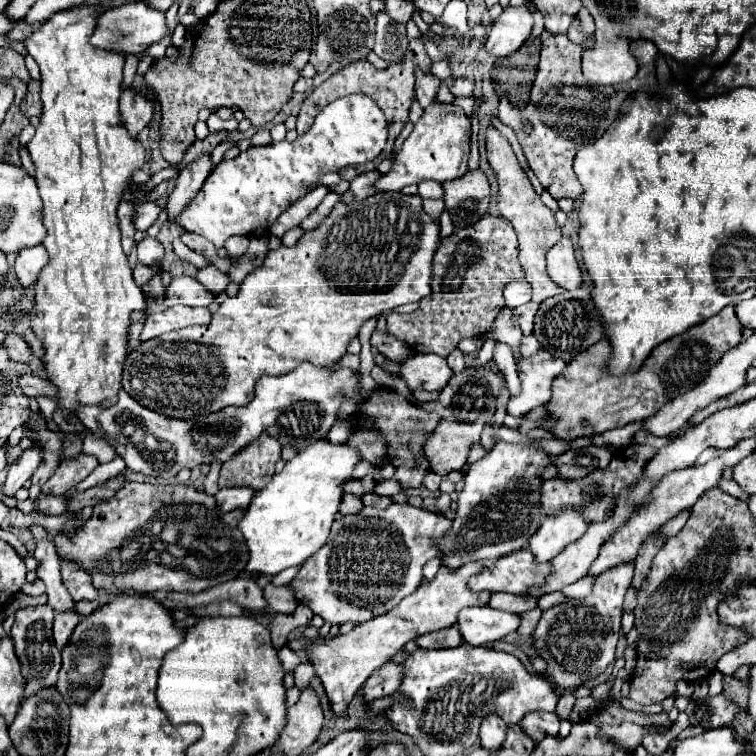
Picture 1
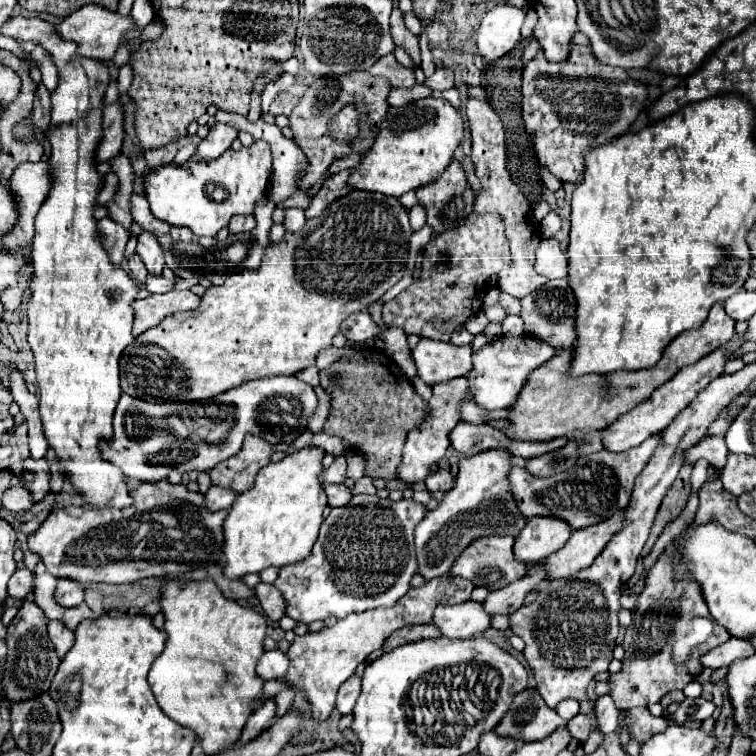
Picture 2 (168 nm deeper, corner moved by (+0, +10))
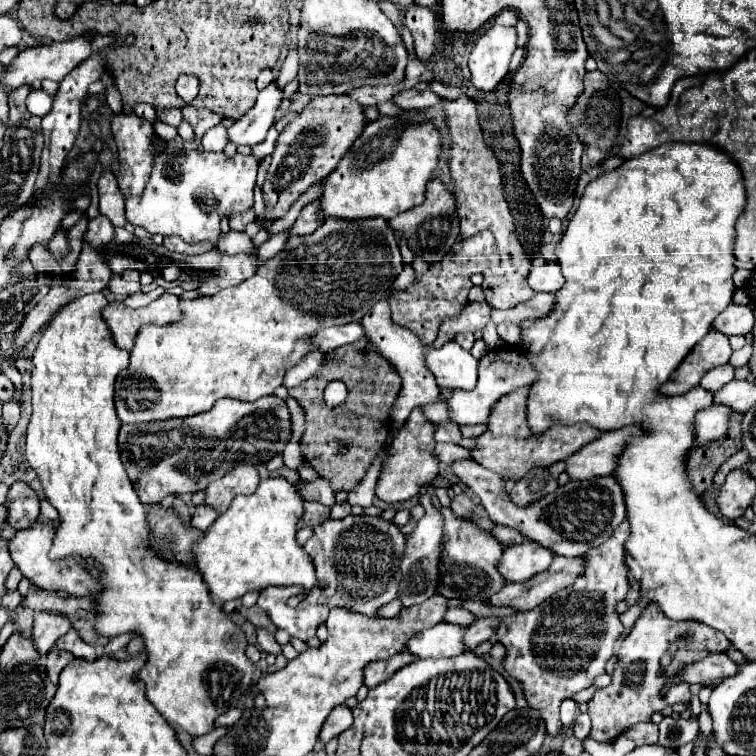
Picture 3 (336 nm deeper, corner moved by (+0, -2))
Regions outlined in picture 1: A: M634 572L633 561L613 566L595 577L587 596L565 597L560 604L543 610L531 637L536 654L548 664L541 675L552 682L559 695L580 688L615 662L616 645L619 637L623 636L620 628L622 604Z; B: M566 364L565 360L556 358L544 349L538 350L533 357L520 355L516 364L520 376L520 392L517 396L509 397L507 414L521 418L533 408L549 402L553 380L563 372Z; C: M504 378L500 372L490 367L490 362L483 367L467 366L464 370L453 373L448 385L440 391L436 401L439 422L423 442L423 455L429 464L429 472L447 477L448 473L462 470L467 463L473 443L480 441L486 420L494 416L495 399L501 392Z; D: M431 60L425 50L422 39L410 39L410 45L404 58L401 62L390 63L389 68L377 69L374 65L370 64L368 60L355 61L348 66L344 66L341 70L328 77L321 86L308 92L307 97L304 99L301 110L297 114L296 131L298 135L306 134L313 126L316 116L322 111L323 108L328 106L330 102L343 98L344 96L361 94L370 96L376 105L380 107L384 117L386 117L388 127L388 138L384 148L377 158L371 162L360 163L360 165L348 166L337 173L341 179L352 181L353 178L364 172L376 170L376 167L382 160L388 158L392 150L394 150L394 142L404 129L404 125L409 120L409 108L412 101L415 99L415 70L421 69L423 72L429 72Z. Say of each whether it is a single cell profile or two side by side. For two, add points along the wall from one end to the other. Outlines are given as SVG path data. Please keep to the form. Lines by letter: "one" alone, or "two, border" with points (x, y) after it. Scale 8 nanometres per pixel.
A: one
B: one
C: one
D: one

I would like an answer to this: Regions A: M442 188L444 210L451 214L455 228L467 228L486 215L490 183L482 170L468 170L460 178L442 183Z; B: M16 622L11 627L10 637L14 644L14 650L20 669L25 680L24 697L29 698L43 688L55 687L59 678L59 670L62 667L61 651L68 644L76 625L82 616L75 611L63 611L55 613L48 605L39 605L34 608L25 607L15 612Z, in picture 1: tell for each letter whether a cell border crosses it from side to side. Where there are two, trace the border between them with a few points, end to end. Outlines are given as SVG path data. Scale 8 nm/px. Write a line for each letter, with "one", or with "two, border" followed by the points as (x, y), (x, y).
A: one
B: two, border (55, 613), (52, 620), (52, 637), (53, 642), (60, 651)

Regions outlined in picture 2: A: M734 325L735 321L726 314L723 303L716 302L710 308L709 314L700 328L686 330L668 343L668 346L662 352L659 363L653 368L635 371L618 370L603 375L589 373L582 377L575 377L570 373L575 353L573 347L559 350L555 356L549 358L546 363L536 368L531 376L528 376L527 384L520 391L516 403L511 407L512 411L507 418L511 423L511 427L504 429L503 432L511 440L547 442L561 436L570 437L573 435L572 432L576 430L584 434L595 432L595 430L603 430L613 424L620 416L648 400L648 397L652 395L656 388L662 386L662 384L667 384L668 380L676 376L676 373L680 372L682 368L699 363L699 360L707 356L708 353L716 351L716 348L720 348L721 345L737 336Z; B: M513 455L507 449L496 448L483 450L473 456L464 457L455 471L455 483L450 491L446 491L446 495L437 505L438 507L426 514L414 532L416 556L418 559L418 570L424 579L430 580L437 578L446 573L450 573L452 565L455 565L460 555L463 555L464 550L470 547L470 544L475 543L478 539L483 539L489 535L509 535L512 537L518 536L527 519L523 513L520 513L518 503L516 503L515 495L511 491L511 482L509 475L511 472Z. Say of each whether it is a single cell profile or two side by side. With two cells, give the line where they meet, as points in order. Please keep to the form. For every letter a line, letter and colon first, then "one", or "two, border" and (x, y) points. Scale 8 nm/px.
A: one
B: one

